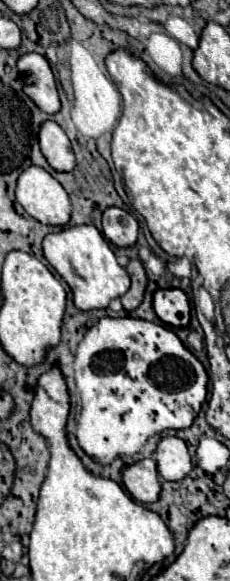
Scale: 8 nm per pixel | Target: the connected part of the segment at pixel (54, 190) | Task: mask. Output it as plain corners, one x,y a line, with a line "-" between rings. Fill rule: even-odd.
28,167
20,173
16,201
44,225
66,225
70,221
70,197
66,189
42,167

